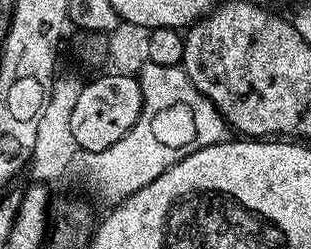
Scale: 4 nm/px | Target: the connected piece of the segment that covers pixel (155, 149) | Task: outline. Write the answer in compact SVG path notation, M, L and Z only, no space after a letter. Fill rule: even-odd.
M149 62L140 72L140 80L143 107L134 127L109 150L85 156L86 179L91 189L98 191L99 197L109 205L117 205L140 188L147 187L184 157L223 142L221 131L228 127L212 101L194 88L181 66Z

